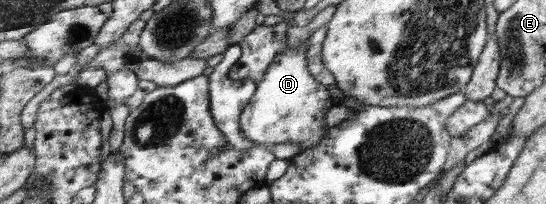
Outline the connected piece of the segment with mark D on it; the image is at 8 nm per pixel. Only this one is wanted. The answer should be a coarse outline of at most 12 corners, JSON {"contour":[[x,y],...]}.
{"contour":[[307,40],[287,47],[239,117],[261,145],[314,148],[335,105]]}

